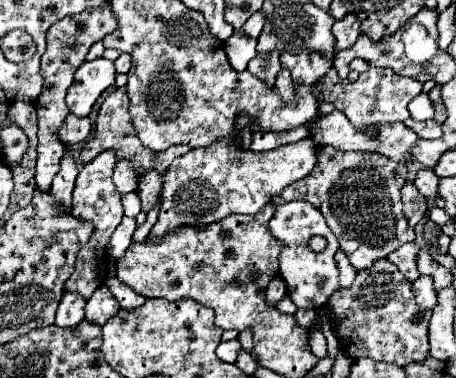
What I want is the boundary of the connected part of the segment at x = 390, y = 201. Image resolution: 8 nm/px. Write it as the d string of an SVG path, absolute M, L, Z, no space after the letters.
M318 146L314 170L302 180L296 180L296 184L290 184L288 188L284 188L280 194L272 196L272 204L280 206L292 200L310 202L314 208L322 212L330 230L338 236L338 244L350 258L352 266L356 270L364 270L364 268L370 268L378 258L386 258L388 254L392 254L402 244L414 242L414 230L408 226L408 220L404 218L404 212L402 212L402 202L400 202L400 188L406 182L406 172L408 170L404 162L394 162L388 156L378 152L340 152L336 148Z

